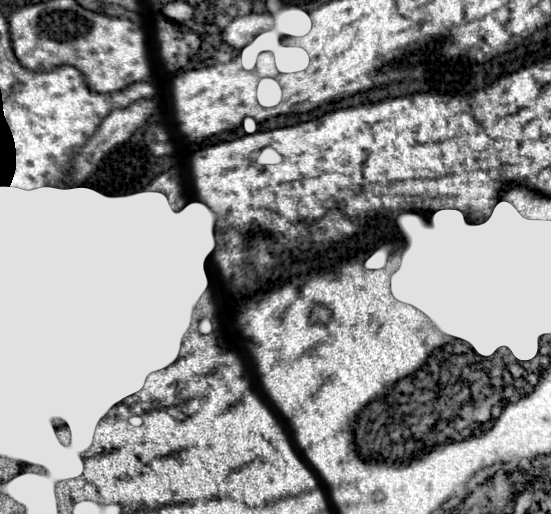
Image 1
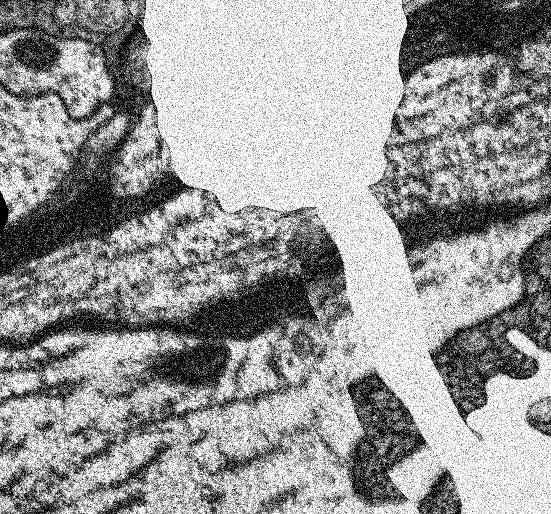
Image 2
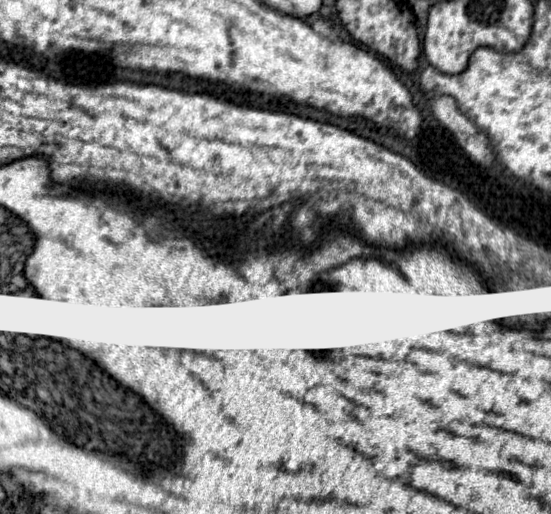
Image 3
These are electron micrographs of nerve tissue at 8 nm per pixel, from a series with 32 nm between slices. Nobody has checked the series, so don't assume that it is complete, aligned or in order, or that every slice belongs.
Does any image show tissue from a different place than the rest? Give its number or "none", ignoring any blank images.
none

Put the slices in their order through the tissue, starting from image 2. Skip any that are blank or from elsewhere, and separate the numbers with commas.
2, 1, 3

